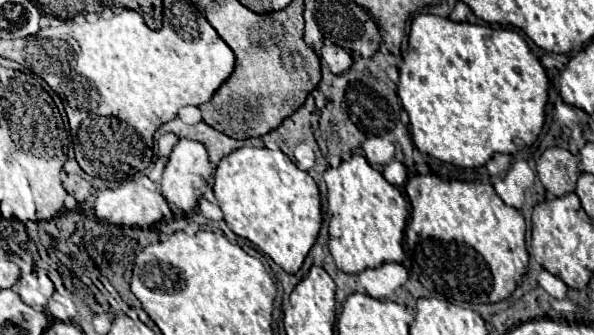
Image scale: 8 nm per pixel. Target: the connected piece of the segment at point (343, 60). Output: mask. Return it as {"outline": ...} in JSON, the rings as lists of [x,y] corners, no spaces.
{"outline":[[[324,46],[322,58],[328,64],[332,74],[342,74],[352,66],[352,58],[348,52],[344,52],[340,46]]]}

